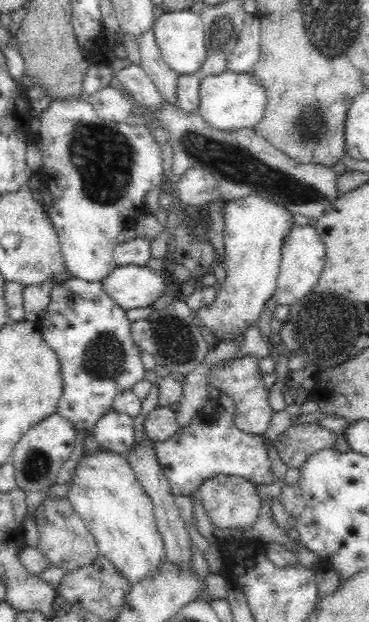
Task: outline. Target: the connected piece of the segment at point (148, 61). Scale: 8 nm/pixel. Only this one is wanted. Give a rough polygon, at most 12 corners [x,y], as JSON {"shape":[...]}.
{"shape":[[153,26],[137,38],[140,66],[165,102],[177,102],[177,77]]}

